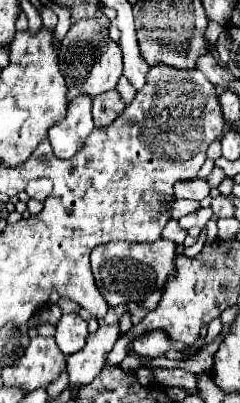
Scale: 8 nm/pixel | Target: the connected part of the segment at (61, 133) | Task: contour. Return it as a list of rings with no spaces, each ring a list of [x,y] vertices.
[[[78,96],[74,102],[70,102],[66,118],[54,124],[48,132],[54,156],[74,158],[82,150],[86,136],[94,130],[90,110],[92,110],[92,100],[88,96]]]

